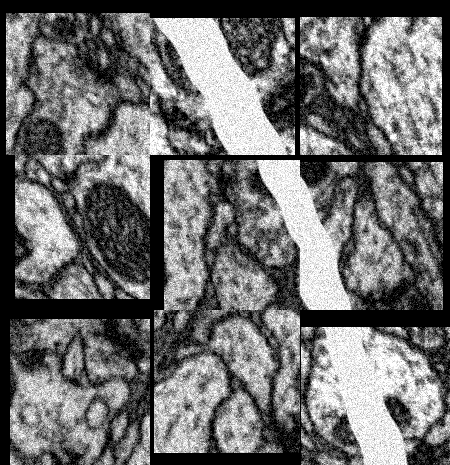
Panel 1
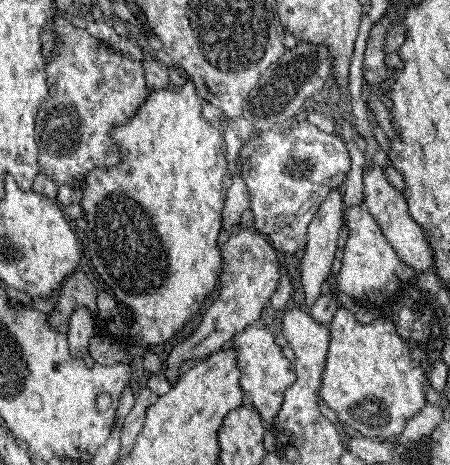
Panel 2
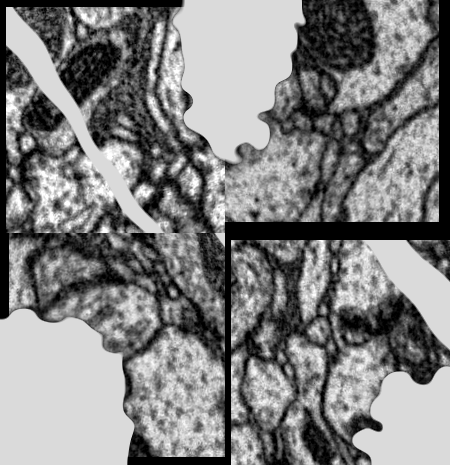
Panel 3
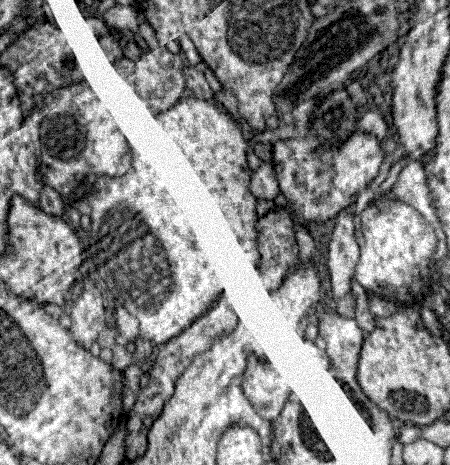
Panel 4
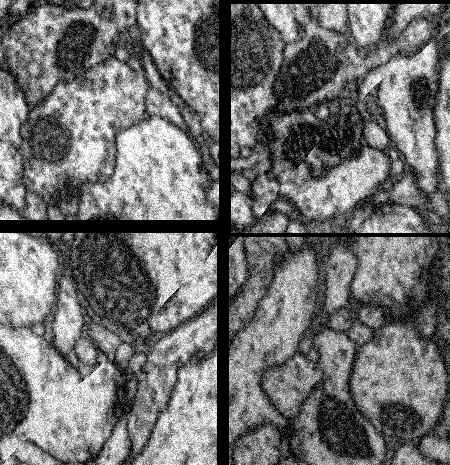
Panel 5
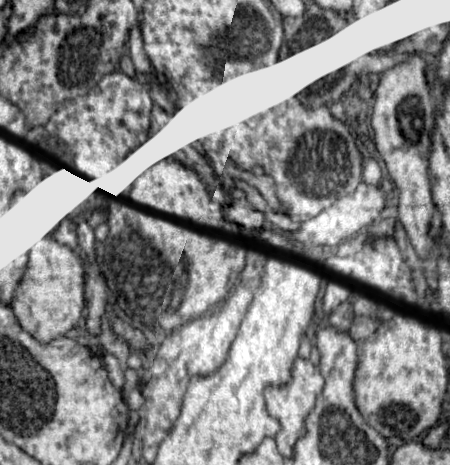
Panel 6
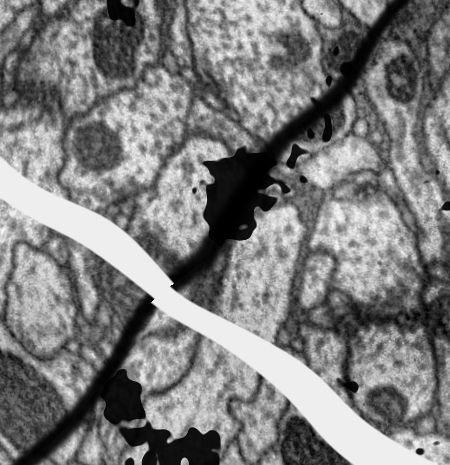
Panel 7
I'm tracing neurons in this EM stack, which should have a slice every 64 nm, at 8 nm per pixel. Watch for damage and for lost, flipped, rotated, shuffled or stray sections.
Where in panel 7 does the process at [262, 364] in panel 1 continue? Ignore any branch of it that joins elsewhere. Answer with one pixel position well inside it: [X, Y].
[260, 420]

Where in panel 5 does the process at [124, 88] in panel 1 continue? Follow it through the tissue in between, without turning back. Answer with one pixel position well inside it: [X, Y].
[159, 104]

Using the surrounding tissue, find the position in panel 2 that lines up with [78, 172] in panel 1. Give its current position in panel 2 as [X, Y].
[86, 175]

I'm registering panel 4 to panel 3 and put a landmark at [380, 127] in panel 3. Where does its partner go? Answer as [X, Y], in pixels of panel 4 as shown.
[175, 362]

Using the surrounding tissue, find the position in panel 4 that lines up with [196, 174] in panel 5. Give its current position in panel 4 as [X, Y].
[237, 161]

